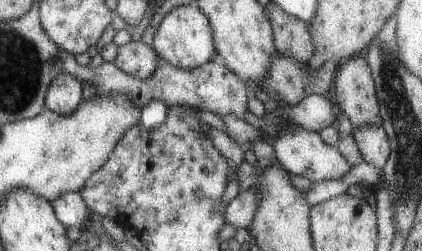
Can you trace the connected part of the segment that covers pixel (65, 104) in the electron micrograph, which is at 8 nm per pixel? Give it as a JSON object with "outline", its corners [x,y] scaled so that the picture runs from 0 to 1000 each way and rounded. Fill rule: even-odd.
{"outline":[[[137,295],[123,323],[104,402],[104,434],[123,438],[142,462],[171,454],[182,422],[197,406],[197,339],[171,295]]]}

